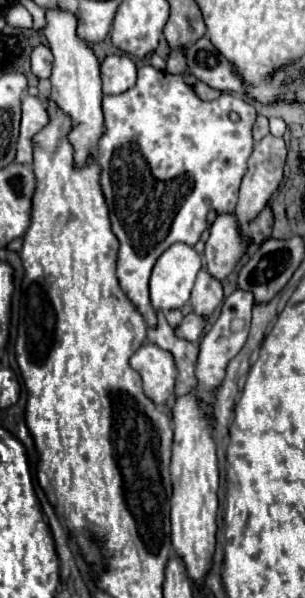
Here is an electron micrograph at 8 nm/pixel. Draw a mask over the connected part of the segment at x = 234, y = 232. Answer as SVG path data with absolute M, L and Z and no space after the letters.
M219 214L213 222L211 236L205 244L205 268L217 278L225 280L239 264L243 256L243 244L239 238L239 222L235 214Z

